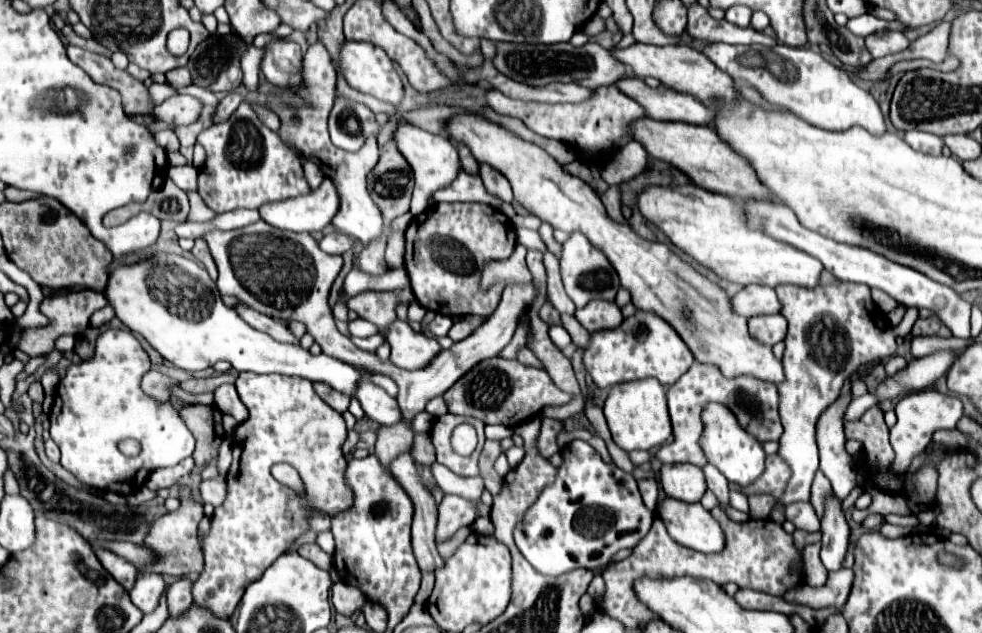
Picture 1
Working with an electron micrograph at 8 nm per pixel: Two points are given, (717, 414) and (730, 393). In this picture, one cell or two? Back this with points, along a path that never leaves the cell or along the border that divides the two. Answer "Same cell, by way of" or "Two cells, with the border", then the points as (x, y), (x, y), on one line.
Two cells, with the border (702, 437), (702, 410), (710, 402), (719, 402), (728, 407), (728, 410), (731, 410), (732, 414), (736, 415), (742, 427)

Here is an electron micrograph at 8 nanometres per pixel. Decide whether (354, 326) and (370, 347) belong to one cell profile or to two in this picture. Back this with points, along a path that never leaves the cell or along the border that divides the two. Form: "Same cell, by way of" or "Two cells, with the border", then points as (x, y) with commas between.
Two cells, with the border (351, 336), (367, 338), (380, 332)

